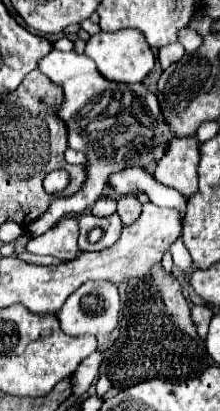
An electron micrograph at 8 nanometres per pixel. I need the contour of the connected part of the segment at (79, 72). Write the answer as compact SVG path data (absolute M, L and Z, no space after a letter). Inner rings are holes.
M51 50L41 60L39 70L45 76L49 76L55 84L63 86L65 102L61 106L59 116L65 120L69 128L69 148L81 150L89 158L89 178L77 194L53 200L49 210L27 226L27 230L33 236L39 236L47 228L55 226L65 214L81 214L89 206L93 206L101 198L103 188L113 172L137 164L141 168L151 168L163 156L165 142L173 138L167 122L163 120L155 94L151 94L143 84L117 84L105 80L97 72L93 60L89 60L85 54Z

